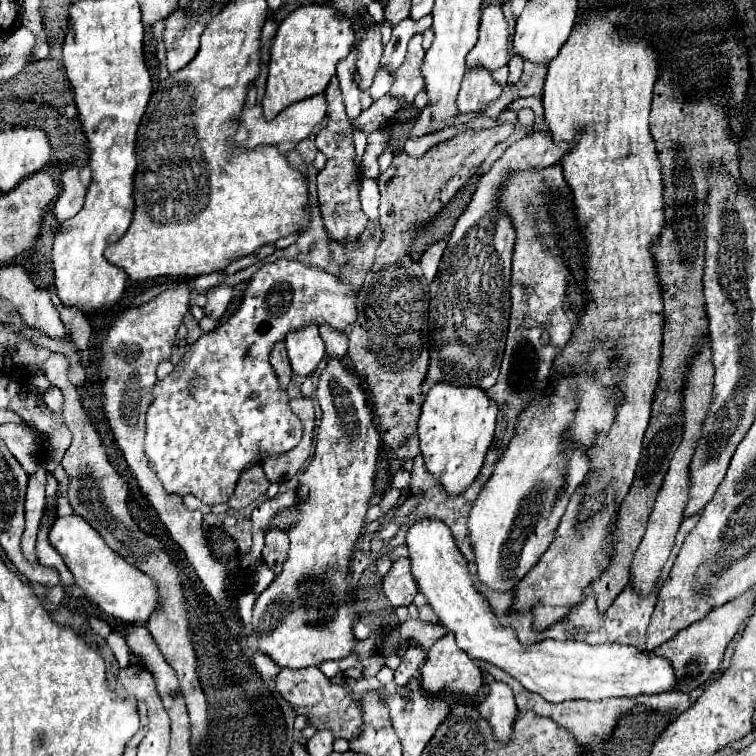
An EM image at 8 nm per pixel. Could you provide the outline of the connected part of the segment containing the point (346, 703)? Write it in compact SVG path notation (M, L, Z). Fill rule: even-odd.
M283 668L275 680L277 692L295 708L297 714L305 714L311 718L311 726L317 730L331 730L335 738L351 740L359 734L361 728L361 708L357 708L357 700L351 698L343 686L333 684L319 668Z

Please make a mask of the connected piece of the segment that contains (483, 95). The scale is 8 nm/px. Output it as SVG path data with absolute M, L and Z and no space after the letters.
M469 68L457 96L459 112L477 112L501 94L501 84L493 80L487 68Z

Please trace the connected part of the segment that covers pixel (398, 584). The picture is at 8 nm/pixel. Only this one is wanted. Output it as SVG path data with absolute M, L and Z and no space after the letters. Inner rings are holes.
M399 558L393 568L383 576L383 592L389 602L397 606L409 606L417 594L417 582L413 580L409 558Z

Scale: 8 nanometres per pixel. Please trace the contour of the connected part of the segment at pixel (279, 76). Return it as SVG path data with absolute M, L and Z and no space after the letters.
M307 4L295 8L277 28L271 40L269 76L263 96L263 118L273 120L287 106L321 94L331 76L335 76L335 64L343 60L355 44L355 32L349 20L337 16L335 10L321 4Z

